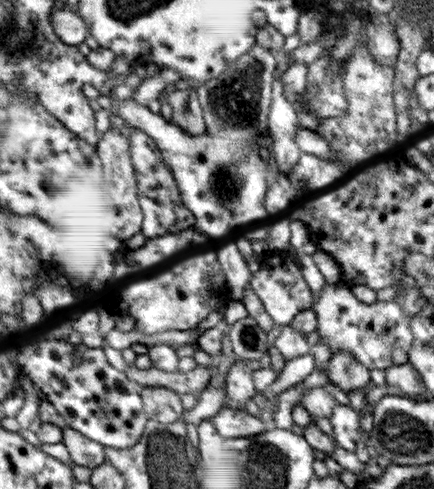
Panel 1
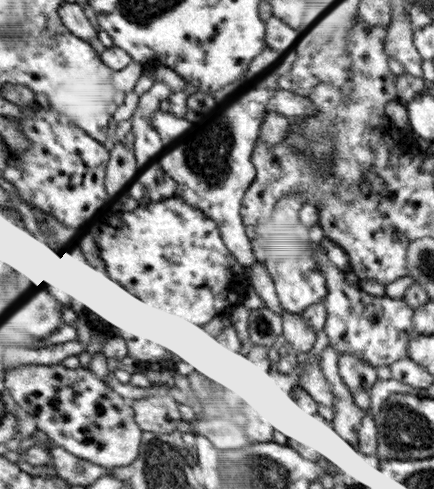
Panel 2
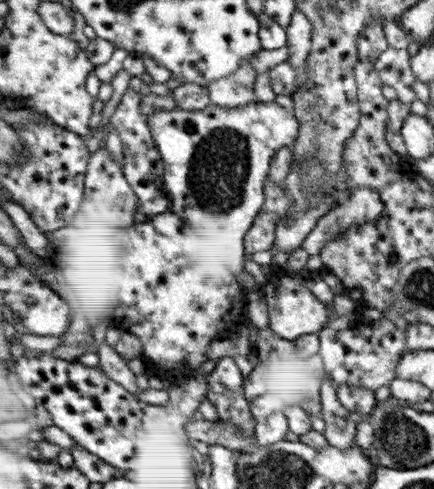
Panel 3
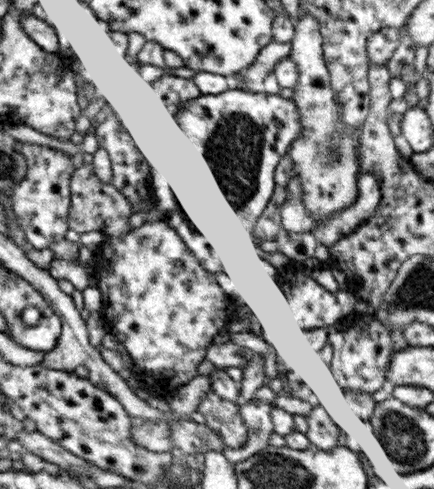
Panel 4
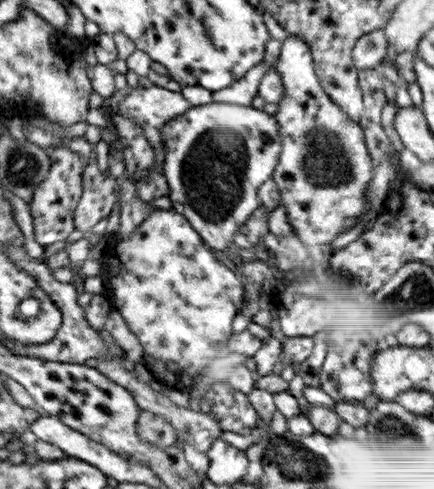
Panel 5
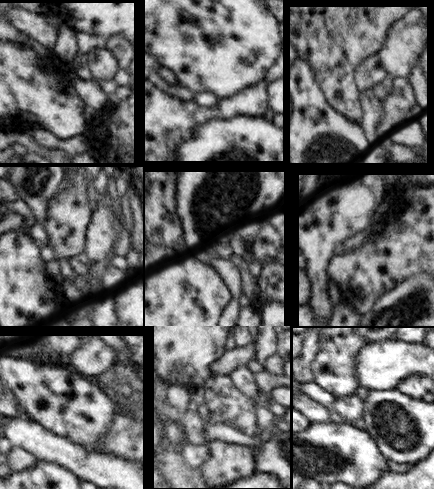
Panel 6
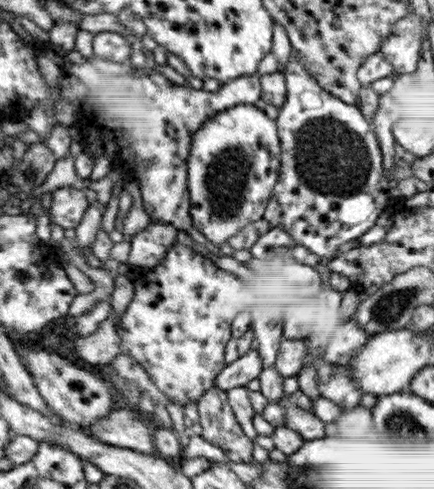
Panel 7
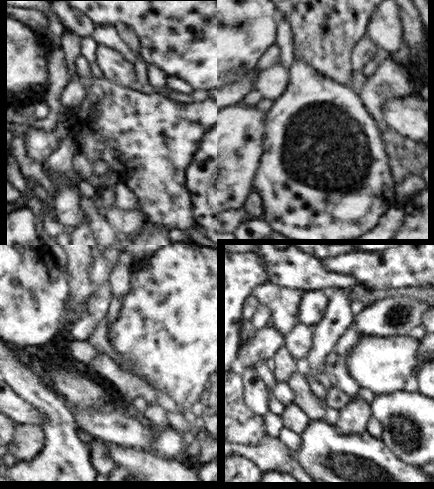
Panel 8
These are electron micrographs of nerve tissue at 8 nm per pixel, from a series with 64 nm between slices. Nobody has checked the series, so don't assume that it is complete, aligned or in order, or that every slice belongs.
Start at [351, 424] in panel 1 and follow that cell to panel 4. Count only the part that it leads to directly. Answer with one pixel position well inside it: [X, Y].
[323, 431]

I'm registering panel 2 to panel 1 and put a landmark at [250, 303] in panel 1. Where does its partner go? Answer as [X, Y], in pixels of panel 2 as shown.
[264, 291]

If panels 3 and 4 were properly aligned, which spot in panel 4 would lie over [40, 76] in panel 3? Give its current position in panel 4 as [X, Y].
[30, 92]

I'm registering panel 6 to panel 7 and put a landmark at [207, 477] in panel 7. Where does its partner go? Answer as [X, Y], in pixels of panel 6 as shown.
[216, 461]

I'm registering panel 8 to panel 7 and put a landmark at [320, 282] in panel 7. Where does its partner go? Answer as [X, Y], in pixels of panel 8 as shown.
[332, 275]

